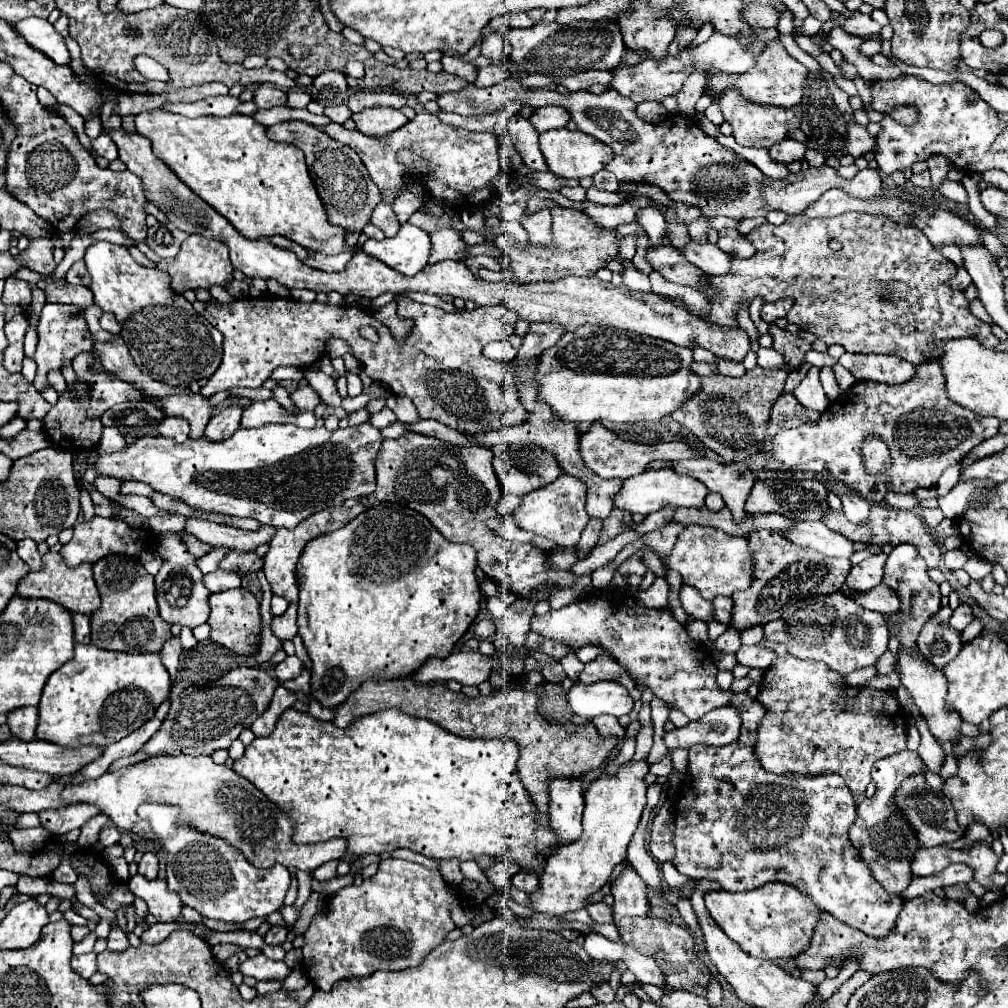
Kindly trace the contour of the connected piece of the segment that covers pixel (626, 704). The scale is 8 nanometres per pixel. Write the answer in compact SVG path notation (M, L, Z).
M576 682L568 692L568 704L572 706L574 714L592 720L600 714L610 714L616 718L630 714L634 702L628 690L618 682Z

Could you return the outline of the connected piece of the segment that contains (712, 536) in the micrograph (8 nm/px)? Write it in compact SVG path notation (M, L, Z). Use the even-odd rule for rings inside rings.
M690 524L664 558L668 570L674 570L682 576L682 584L694 586L702 598L714 600L716 596L730 596L736 590L746 590L752 582L752 556L748 550L748 540L742 536L730 536L716 528L704 528Z

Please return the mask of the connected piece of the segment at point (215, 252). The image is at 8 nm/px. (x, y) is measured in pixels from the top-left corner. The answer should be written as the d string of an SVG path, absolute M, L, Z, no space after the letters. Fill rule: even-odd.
M190 234L182 246L176 258L166 258L156 264L158 270L166 272L170 276L170 286L176 290L176 294L184 294L186 290L198 290L198 288L212 288L222 286L226 288L234 280L234 268L230 266L228 250L222 242L202 238L200 234Z

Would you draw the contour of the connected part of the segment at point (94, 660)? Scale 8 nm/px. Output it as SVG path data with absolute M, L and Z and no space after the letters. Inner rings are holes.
M76 644L74 658L68 660L56 672L52 672L42 690L42 700L38 704L40 716L36 738L50 740L66 748L78 748L84 744L106 748L122 740L124 736L132 734L140 726L144 726L150 718L154 718L156 708L164 700L168 700L168 694L170 694L170 676L168 670L162 666L160 654L126 654L102 650L94 644Z

